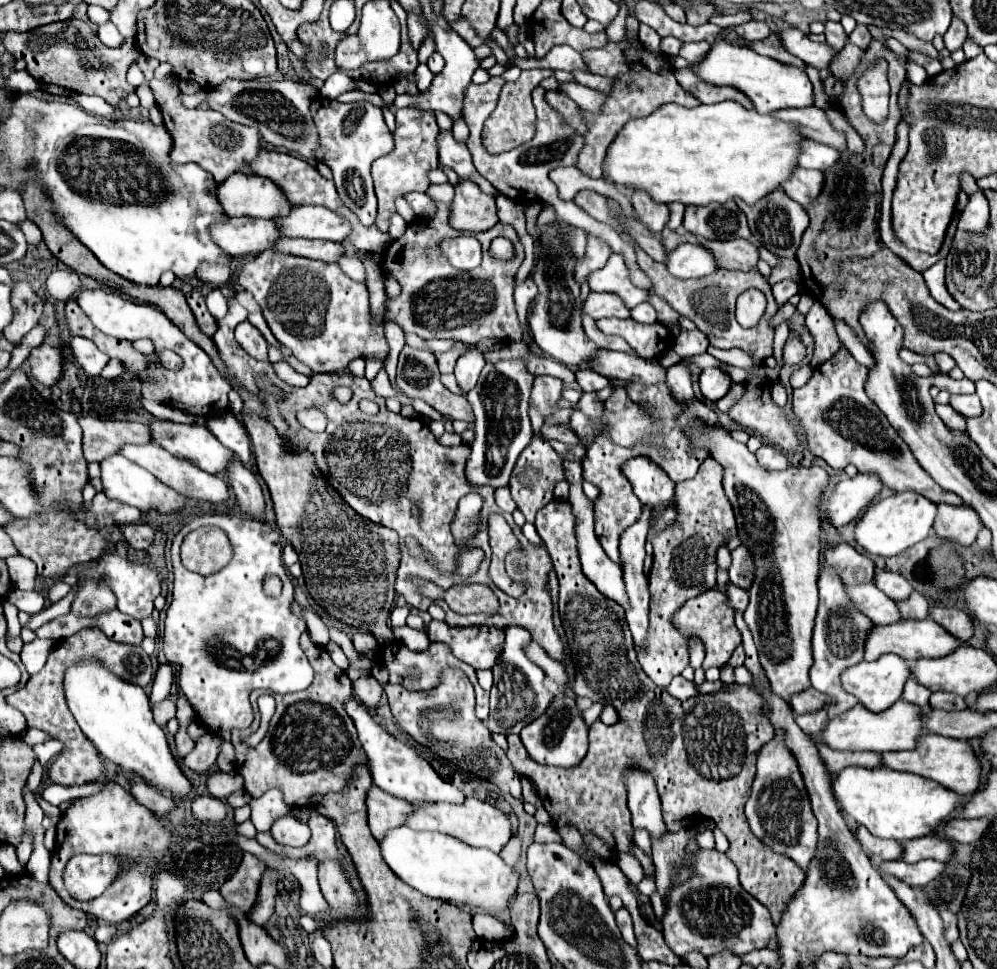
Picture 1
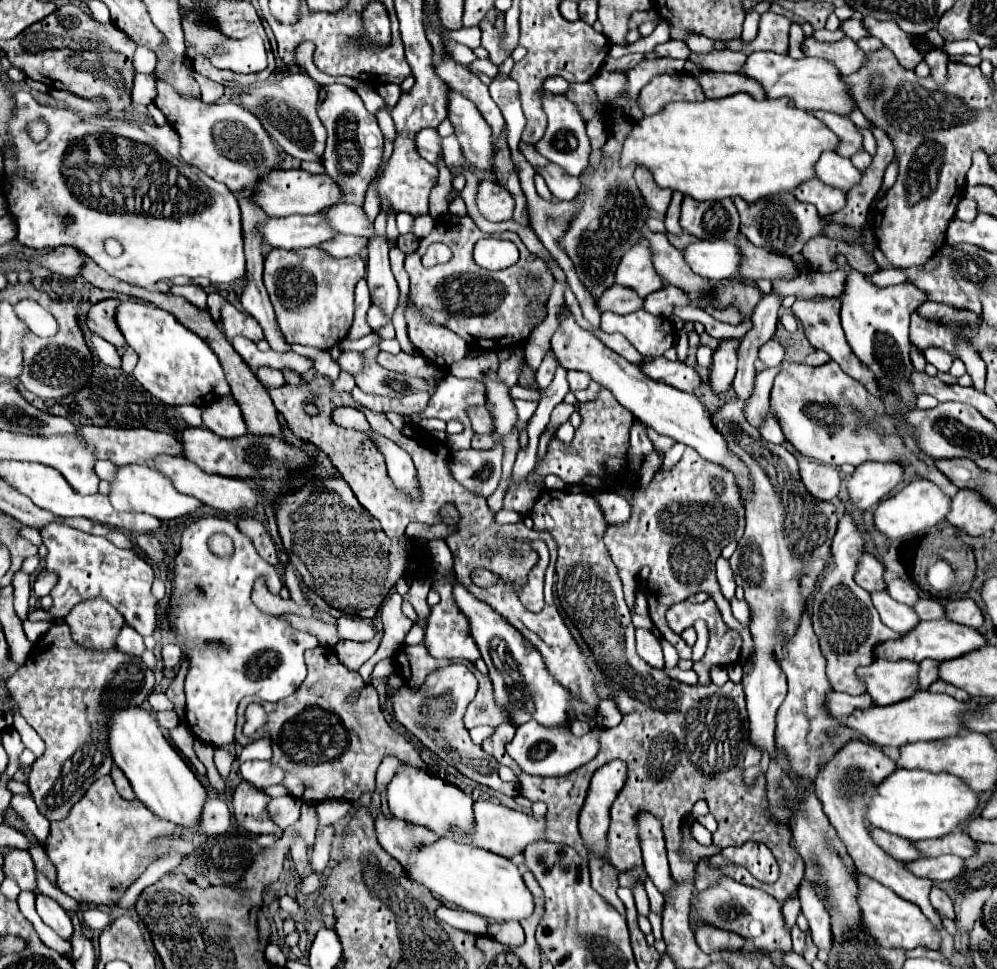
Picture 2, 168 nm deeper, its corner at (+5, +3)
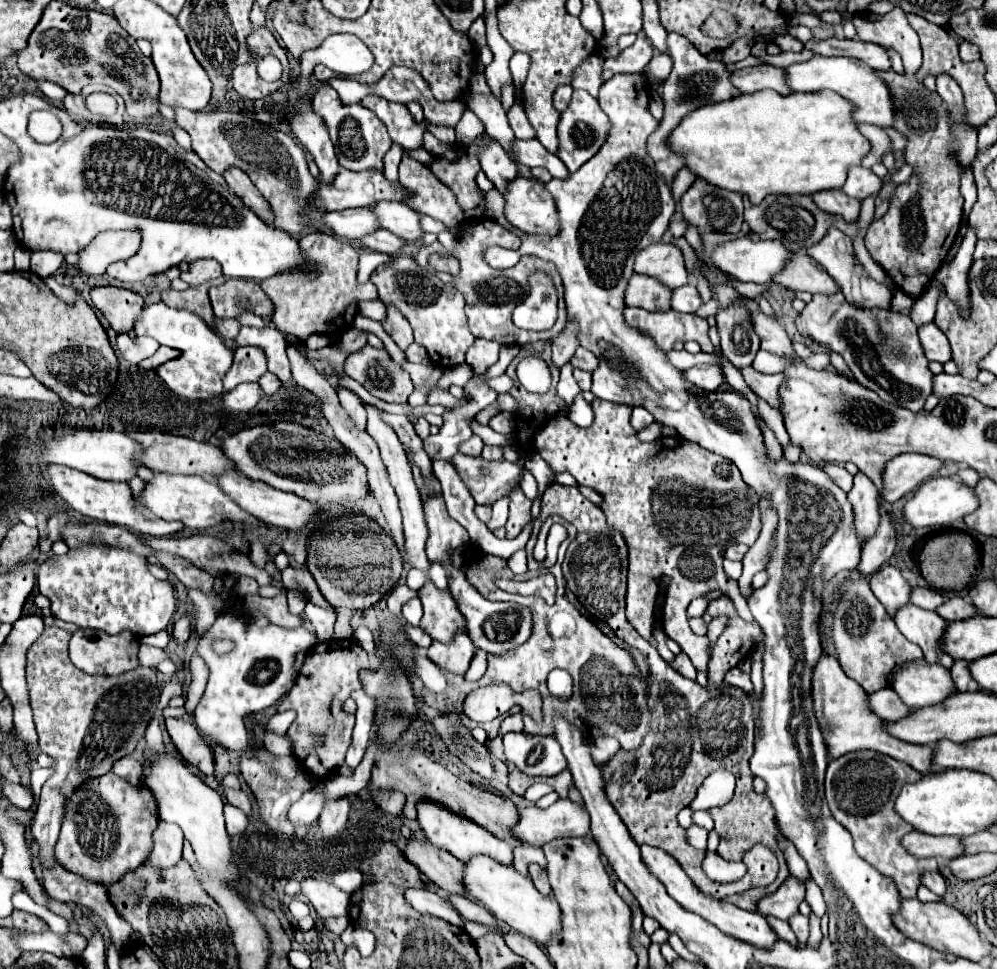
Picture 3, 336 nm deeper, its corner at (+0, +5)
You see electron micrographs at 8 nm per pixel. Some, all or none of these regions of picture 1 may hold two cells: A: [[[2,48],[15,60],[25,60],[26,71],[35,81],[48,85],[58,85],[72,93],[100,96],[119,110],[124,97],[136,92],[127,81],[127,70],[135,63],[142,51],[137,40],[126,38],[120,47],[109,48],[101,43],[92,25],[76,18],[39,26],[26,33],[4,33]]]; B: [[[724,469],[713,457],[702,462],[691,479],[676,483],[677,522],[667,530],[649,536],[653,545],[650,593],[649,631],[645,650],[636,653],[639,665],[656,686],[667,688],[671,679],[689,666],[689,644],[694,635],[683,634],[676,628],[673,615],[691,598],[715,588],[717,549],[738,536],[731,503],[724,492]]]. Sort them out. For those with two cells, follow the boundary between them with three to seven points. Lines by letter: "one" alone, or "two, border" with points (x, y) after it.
A: one
B: one

